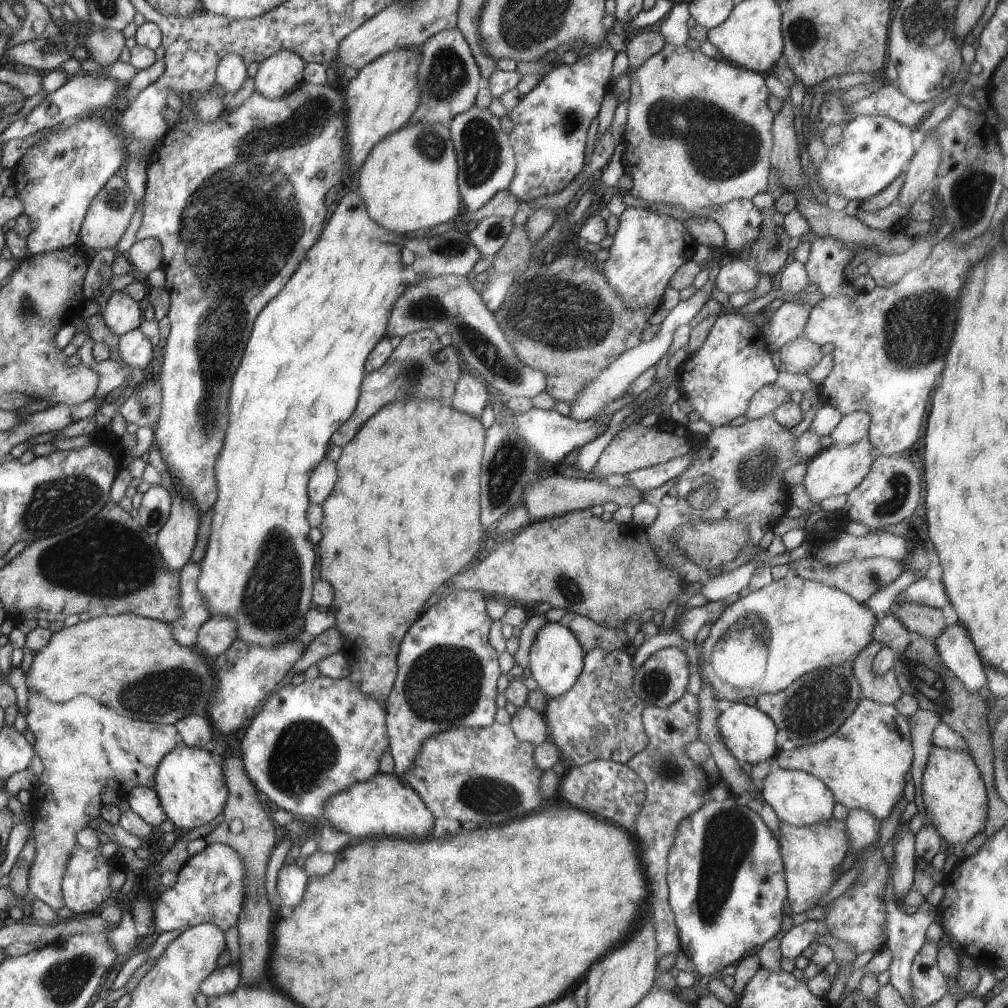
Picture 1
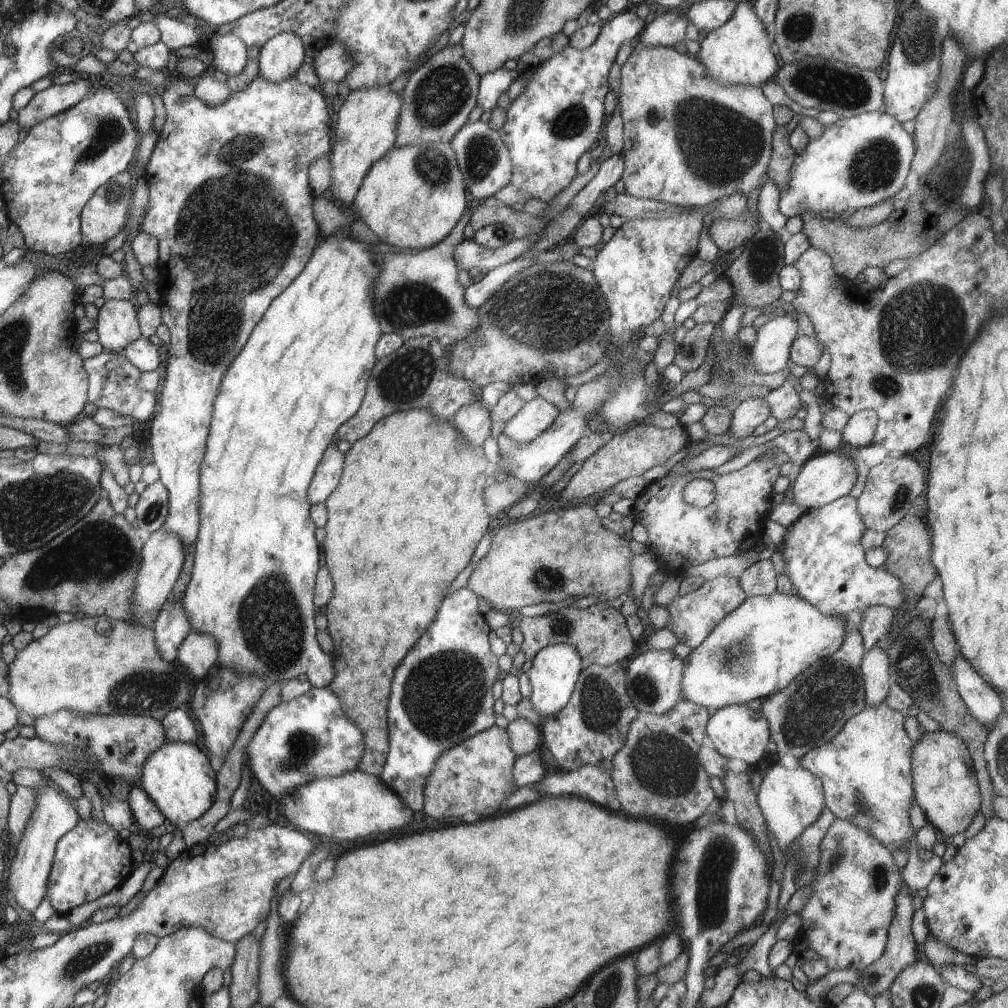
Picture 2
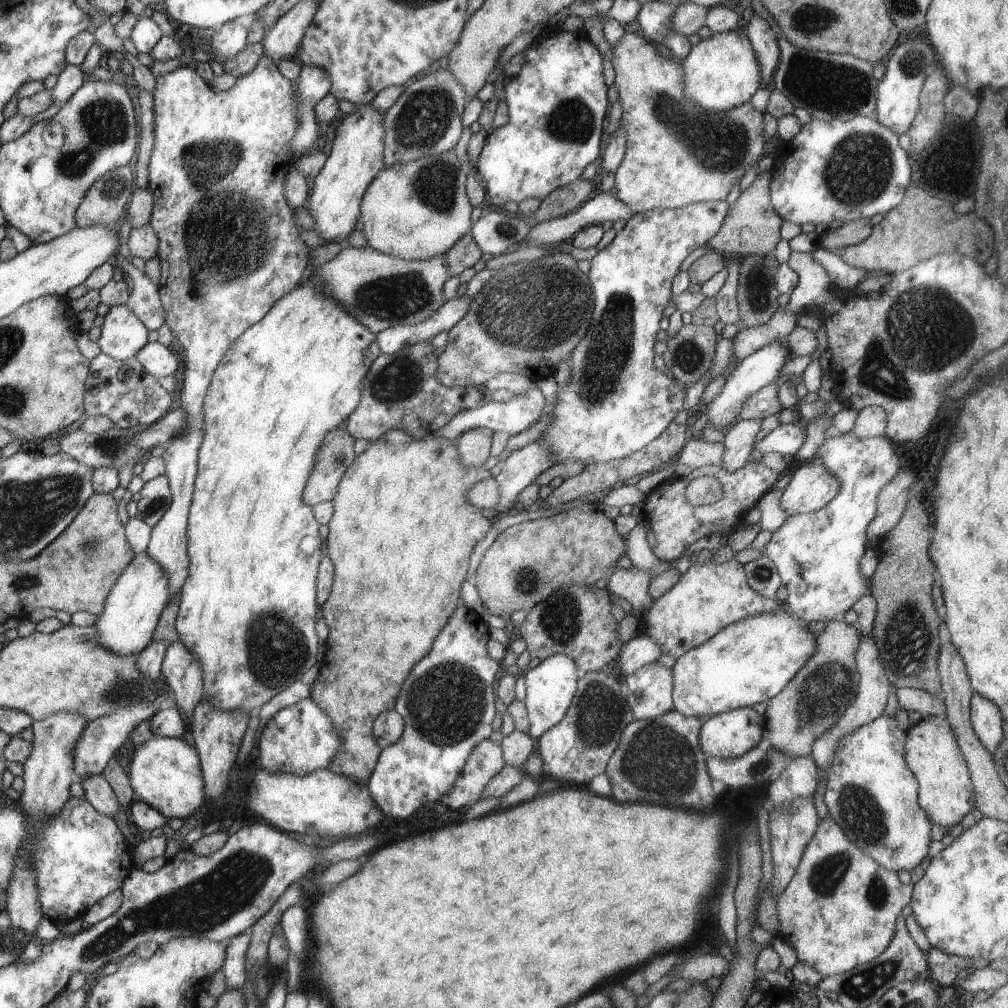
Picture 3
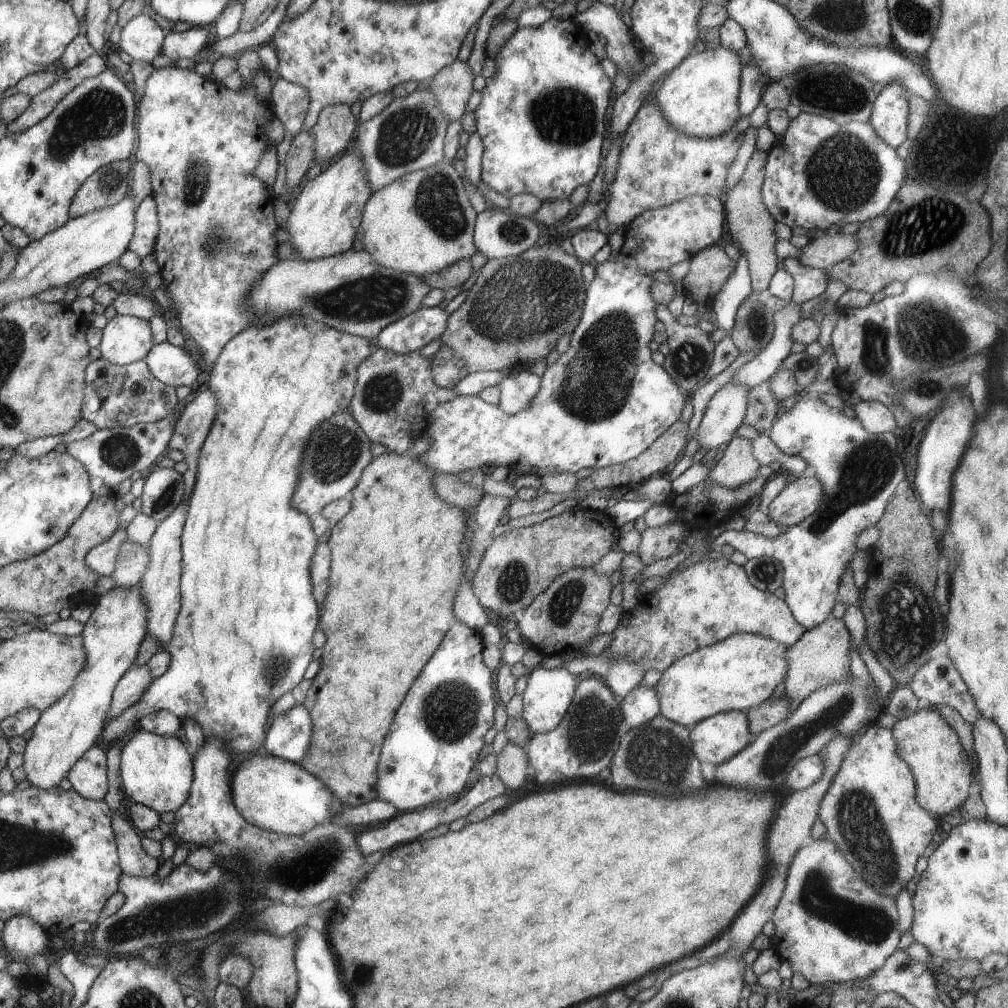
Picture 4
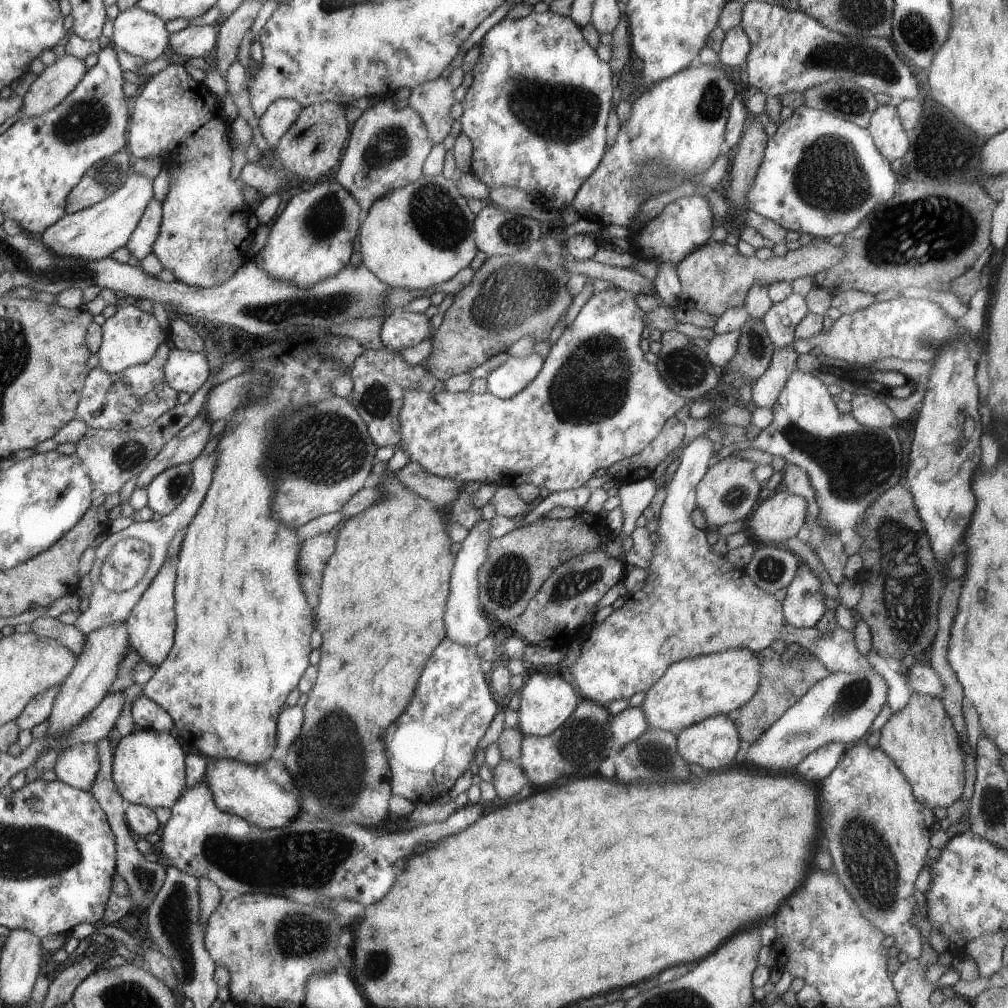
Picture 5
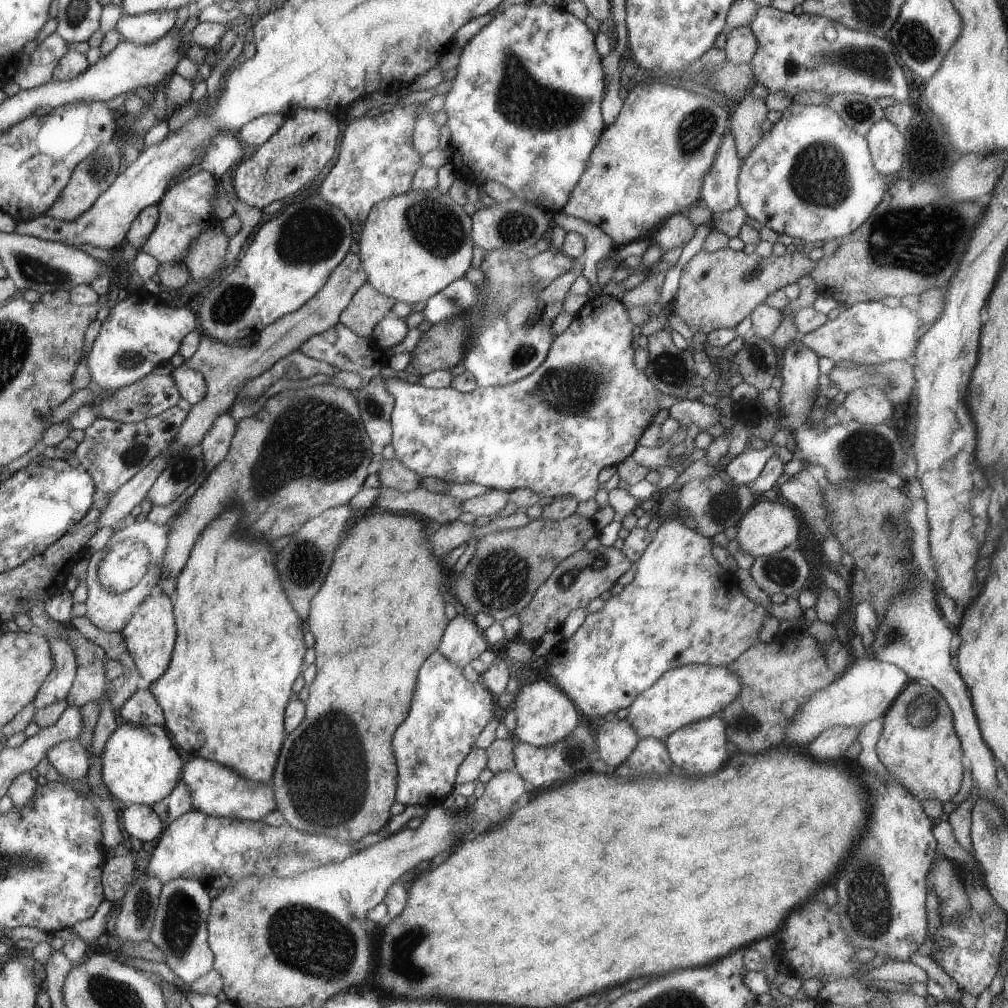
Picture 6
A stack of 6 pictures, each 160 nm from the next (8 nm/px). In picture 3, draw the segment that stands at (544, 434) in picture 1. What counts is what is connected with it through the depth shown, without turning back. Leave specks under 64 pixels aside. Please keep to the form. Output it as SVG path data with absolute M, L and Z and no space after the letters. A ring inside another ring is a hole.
M537 387L527 390L522 394L513 394L506 403L498 403L486 399L478 409L463 411L457 416L454 416L449 424L441 426L440 430L436 430L434 436L456 442L463 432L468 432L468 430L475 428L482 428L482 430L488 431L489 433L506 432L506 434L510 434L510 437L512 437L520 434L520 432L524 432L524 430L528 430L528 428L531 428L537 423L544 414L545 406L544 394Z

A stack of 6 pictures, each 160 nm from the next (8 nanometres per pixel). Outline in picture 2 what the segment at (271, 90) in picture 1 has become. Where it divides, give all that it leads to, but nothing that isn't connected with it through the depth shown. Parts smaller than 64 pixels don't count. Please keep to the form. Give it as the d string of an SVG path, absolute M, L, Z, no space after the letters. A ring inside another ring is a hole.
M280 32L260 49L258 74L274 84L292 79L305 64L305 44L294 32Z

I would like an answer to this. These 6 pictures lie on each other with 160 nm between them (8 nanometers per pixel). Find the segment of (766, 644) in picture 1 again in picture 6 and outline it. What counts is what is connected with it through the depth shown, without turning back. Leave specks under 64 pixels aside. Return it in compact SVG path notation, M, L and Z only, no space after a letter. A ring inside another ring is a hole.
M688 664L660 676L650 688L636 696L628 710L628 724L634 728L639 739L656 738L666 741L676 730L705 720L722 712L740 694L743 682L733 668L727 666L708 666L708 664Z

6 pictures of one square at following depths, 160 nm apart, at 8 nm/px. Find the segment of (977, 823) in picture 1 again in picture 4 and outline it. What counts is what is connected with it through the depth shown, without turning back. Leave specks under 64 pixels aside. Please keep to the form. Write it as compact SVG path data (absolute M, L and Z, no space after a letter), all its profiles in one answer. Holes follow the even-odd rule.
M927 705L908 718L898 719L891 731L897 740L898 756L914 775L917 804L940 821L952 810L960 810L973 790L973 768L957 732L944 717Z

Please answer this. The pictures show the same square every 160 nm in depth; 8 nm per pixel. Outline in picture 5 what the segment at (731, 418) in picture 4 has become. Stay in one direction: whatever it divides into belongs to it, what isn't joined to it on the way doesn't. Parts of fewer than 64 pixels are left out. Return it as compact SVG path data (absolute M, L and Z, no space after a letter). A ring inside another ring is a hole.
M702 433L696 437L692 442L684 448L684 451L681 453L680 465L678 469L672 476L670 484L667 485L667 497L663 503L663 506L659 514L659 529L657 532L661 536L660 542L655 545L653 550L653 557L650 563L650 566L646 569L647 578L645 584L637 592L631 592L626 595L627 599L622 608L614 610L609 617L606 618L603 622L597 623L593 622L590 626L590 630L586 634L582 635L583 640L583 649L579 654L579 657L576 659L576 662L569 669L574 678L576 678L576 684L581 688L583 698L587 698L597 703L602 703L603 705L610 704L613 700L618 699L630 699L631 696L634 696L637 692L644 691L646 692L661 676L666 672L666 669L675 662L691 659L697 656L714 654L717 652L725 651L726 649L731 648L741 648L741 649L750 649L752 652L760 652L765 648L771 646L772 643L776 641L782 641L788 645L790 644L800 644L802 651L806 654L814 655L824 666L828 667L828 670L831 673L863 673L871 670L871 664L869 660L856 648L854 642L854 633L852 631L845 631L840 626L836 627L830 634L821 633L816 627L810 628L794 628L791 627L791 624L786 622L783 610L782 603L771 595L770 593L764 592L762 589L759 589L754 581L748 576L743 569L738 569L730 563L724 555L718 555L712 551L711 545L706 540L706 534L704 530L696 528L690 519L690 514L692 511L697 508L696 504L696 487L708 469L710 468L710 458L713 456L714 441L710 440L706 433Z

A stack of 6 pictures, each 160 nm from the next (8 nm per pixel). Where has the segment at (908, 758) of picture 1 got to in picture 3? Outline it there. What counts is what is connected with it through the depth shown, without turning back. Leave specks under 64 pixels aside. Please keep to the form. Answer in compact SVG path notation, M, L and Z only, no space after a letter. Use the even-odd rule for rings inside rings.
M883 713L879 718L844 736L836 744L834 762L828 770L828 784L824 792L824 803L830 818L842 828L842 832L876 860L888 872L912 871L928 856L932 842L933 823L918 805L919 785L904 758L906 731L896 718Z

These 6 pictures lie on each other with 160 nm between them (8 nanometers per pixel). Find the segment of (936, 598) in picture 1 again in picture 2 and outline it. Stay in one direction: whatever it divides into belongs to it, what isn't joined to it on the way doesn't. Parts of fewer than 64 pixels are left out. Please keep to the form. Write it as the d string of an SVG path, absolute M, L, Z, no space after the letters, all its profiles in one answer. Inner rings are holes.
M844 495L830 504L806 510L794 524L787 527L782 536L784 544L780 548L788 579L796 596L808 600L820 612L828 616L848 615L855 610L863 610L873 605L889 607L898 610L904 606L904 588L898 578L888 573L884 567L870 567L866 563L866 550L861 544L861 538L868 531L862 522L857 509L857 499Z

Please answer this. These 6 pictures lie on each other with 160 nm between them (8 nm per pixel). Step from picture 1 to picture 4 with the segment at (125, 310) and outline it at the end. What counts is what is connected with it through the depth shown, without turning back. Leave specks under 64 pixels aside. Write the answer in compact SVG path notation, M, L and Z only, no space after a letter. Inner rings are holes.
M116 315L101 330L100 358L115 365L138 362L154 346L147 320L130 315Z

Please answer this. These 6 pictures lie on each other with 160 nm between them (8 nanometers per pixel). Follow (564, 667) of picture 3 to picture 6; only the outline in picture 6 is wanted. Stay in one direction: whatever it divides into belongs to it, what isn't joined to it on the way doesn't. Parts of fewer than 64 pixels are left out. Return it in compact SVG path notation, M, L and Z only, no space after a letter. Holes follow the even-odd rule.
M536 680L532 684L520 686L513 703L517 719L514 731L517 741L540 748L556 744L558 740L564 740L580 724L580 714L576 708L577 706L573 704L569 696L566 696L565 692L562 692L562 689L546 680Z

